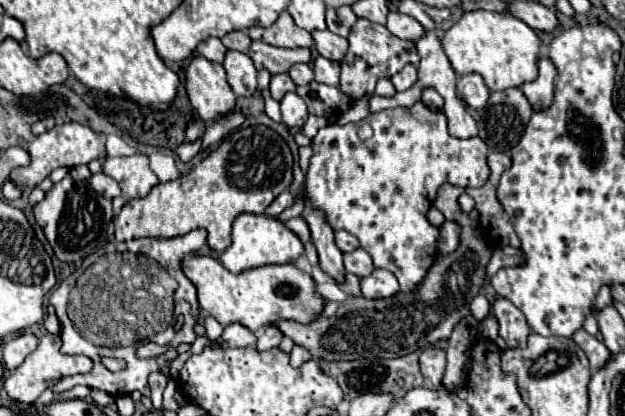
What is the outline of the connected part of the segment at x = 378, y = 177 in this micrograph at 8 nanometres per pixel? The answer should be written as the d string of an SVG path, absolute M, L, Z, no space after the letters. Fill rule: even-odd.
M416 102L412 108L394 108L370 114L358 124L350 122L346 126L324 126L312 140L312 148L314 156L310 158L306 172L306 198L310 206L314 210L322 210L326 222L334 230L342 228L354 234L360 240L360 246L372 256L374 266L390 270L398 278L402 292L414 292L418 288L438 254L438 228L426 218L438 188L444 182L464 188L484 186L490 176L490 168L486 164L486 144L478 136L470 140L452 138L448 134L444 112L434 112L422 102ZM360 124L368 124L374 130L368 140L356 136Z

